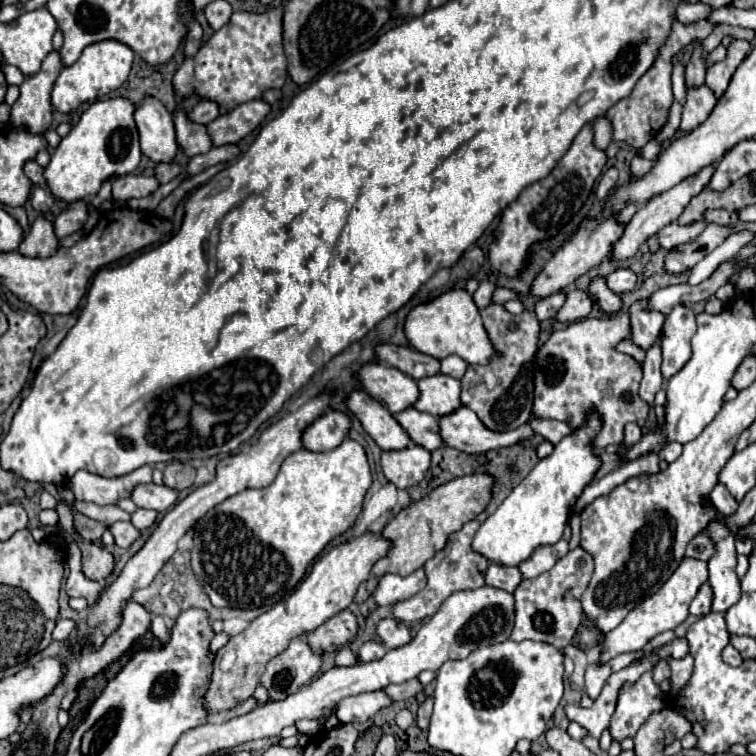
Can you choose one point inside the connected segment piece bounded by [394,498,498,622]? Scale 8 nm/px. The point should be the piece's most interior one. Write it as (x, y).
(455, 567)

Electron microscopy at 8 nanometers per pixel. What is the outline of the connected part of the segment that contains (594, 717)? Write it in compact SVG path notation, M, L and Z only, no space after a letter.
M646 656L638 666L632 668L624 668L620 672L614 672L608 682L602 688L602 694L594 700L594 704L590 708L580 708L576 704L566 704L566 718L572 722L578 722L582 728L588 730L590 736L600 738L602 730L608 728L610 718L614 714L616 708L616 700L618 700L618 690L622 688L624 682L636 682L646 670L654 668L658 662L656 656Z

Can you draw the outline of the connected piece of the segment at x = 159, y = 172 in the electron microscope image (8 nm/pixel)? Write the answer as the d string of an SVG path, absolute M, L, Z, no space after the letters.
M170 162L170 164L158 164L156 166L156 178L160 180L160 184L168 184L178 174L180 174L180 166L174 164L174 162Z

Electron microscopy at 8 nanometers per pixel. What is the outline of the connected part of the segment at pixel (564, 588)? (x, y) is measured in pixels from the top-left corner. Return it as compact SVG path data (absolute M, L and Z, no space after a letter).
M578 546L576 550L570 550L564 558L560 558L552 570L540 574L538 578L522 580L522 584L518 584L518 588L514 590L516 620L510 638L514 642L540 640L556 646L558 650L566 648L572 642L576 628L582 622L584 612L580 598L588 588L592 570L594 570L592 556Z

